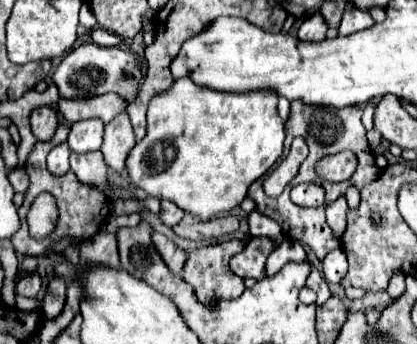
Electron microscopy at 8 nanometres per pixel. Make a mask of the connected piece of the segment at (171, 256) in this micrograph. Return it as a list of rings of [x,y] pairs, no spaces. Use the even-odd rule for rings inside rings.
[[[154,233],[152,235],[152,243],[156,243],[156,251],[160,251],[160,255],[164,255],[164,263],[168,263],[168,269],[174,275],[180,275],[182,273],[182,267],[184,267],[184,261],[186,261],[186,253],[180,251],[162,233]]]

